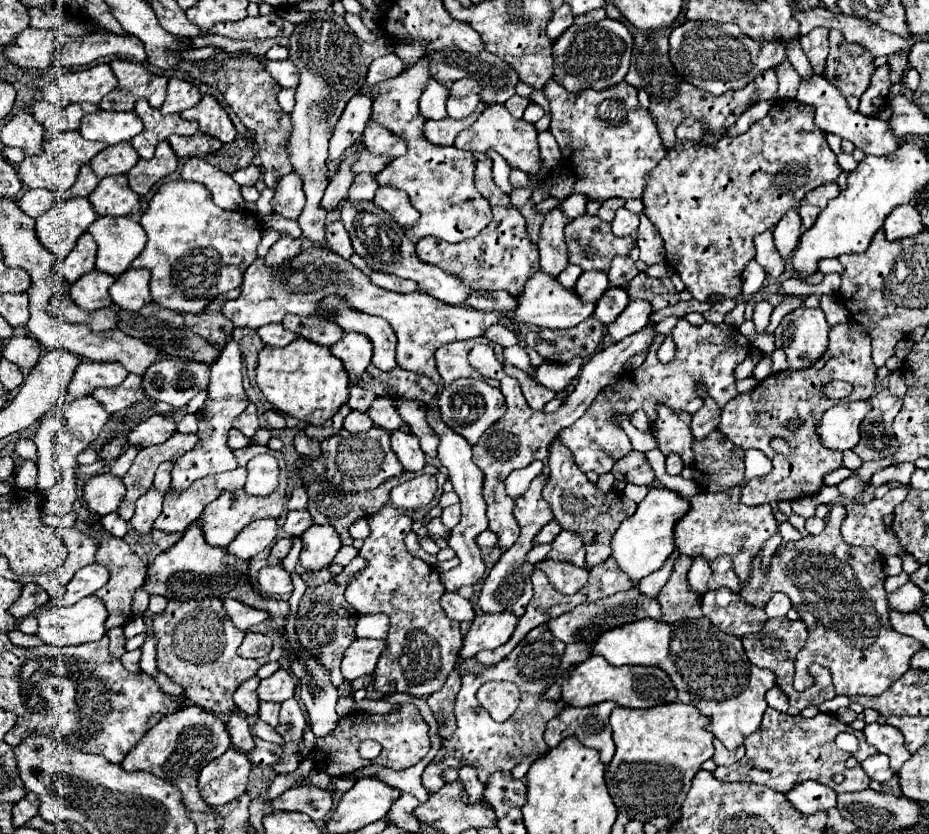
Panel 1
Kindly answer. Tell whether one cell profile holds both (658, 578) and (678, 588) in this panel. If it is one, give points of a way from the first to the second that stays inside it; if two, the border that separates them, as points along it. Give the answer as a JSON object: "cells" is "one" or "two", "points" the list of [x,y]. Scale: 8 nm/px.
{"cells":"two","points":[[656,599],[658,598],[659,592],[662,590],[662,587],[664,587],[664,585],[668,582],[674,563],[681,554]]}

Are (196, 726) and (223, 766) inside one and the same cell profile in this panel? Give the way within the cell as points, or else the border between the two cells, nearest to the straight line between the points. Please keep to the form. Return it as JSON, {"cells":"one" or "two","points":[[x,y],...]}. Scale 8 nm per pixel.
{"cells":"two","points":[[213,810],[209,808],[209,805],[200,795],[197,784],[198,777],[200,776],[200,771],[210,761],[221,757],[231,746]]}

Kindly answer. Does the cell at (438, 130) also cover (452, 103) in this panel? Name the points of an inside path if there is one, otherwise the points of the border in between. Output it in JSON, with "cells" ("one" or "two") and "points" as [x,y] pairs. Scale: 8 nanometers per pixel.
{"cells":"two","points":[[449,116],[452,119],[459,120],[468,118],[470,115],[472,115],[474,111],[476,111],[478,105],[481,102]]}

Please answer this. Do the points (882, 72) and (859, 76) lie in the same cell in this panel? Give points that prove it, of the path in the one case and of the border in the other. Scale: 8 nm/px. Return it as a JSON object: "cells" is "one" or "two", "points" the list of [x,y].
{"cells":"two","points":[[858,112],[860,97],[864,94],[864,91],[868,89],[871,76],[873,75],[875,68]]}

